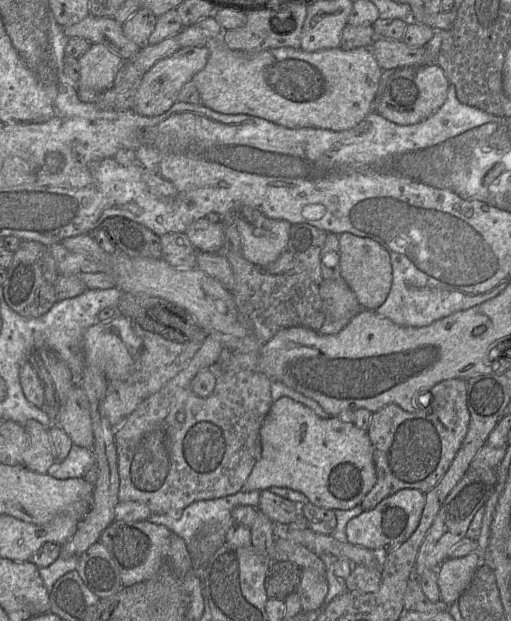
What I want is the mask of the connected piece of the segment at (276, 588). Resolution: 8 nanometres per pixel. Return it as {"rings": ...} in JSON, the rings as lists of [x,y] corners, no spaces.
{"rings":[[[270,559],[264,581],[267,598],[284,601],[297,590],[301,573],[302,569],[290,560]]]}

